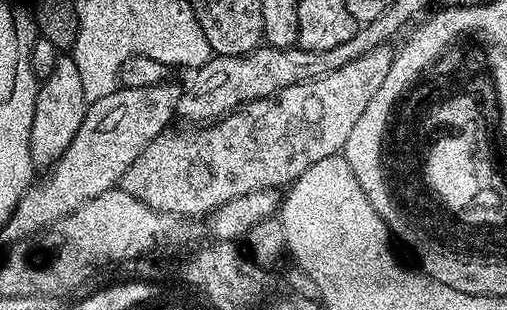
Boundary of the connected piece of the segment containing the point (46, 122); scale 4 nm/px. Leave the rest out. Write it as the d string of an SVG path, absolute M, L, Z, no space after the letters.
M61 54L50 78L39 81L34 102L34 122L30 126L30 158L37 169L51 169L66 154L66 146L74 142L82 118L86 118L90 101L82 94L82 77L71 55Z

